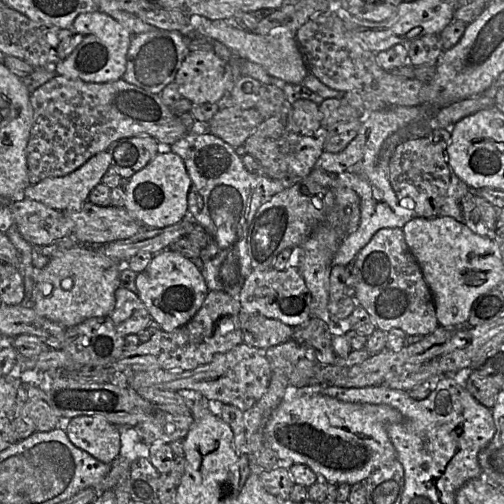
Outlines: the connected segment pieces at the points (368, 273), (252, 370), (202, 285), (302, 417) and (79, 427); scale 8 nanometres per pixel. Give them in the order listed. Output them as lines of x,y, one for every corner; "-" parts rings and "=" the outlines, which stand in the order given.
383,228
377,231
357,254
351,264
351,273
356,276
356,302
366,309
378,329
389,332
393,328
400,328
407,335
426,336
438,327
432,292
407,246
402,228
=
240,343
226,353
217,354
212,361
193,370
137,372
130,377
129,387
133,389
150,387
171,391
191,389
199,392
208,400
211,407
213,403
224,403
233,405
244,412
263,396
270,378
271,368
264,350
=
169,248
153,255
147,267
137,275
136,287
153,321
167,333
188,323
209,292
201,270
193,261
=
290,393
267,422
264,441
279,459
309,466
326,483
353,485
397,458
387,428
401,420
400,412
388,405
343,402
323,393
=
76,416
60,422
70,441
99,461
111,464
119,457
120,429
101,416

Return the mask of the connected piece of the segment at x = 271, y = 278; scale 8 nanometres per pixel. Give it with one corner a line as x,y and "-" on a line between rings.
296,264
285,270
253,269
244,281
238,301
242,311
279,320
292,328
303,325
311,317
312,296

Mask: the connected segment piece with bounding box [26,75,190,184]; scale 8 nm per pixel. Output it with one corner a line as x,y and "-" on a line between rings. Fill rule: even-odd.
56,75
31,92
30,101
33,123
26,149
30,184
67,175
122,138
151,136
161,146
170,147
190,133
179,117
161,101
160,95
122,79
89,83

